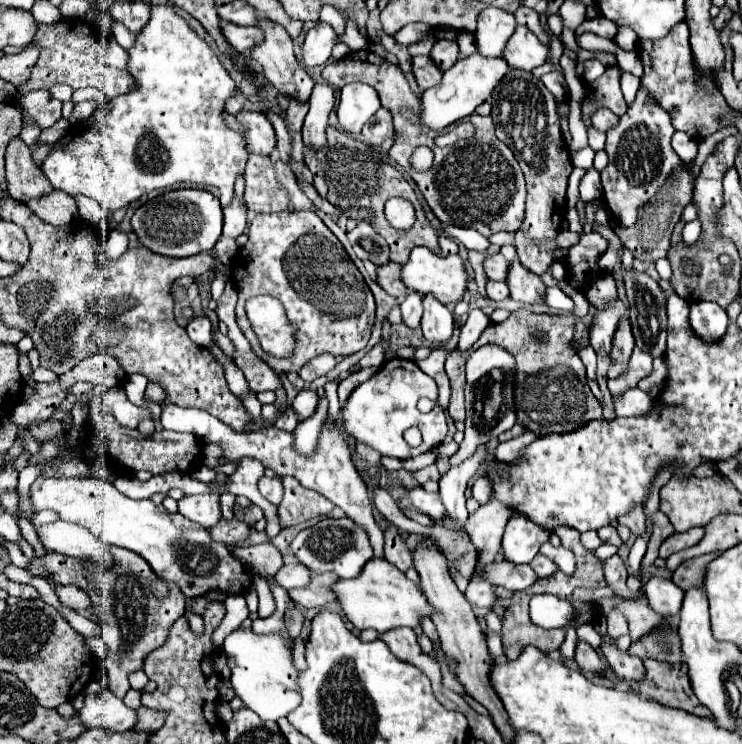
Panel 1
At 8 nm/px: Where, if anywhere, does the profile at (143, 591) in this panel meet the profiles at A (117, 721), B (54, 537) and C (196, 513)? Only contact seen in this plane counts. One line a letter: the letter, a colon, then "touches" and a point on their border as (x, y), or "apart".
A: touches (113, 694)
B: touches (83, 559)
C: apart

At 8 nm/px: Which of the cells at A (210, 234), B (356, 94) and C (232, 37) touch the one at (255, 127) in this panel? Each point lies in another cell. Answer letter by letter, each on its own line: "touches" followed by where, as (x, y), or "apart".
A: apart
B: apart
C: apart

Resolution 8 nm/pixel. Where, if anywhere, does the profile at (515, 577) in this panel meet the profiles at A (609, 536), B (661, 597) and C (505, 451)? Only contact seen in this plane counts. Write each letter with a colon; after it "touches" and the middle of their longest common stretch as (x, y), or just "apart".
A: apart
B: apart
C: apart

